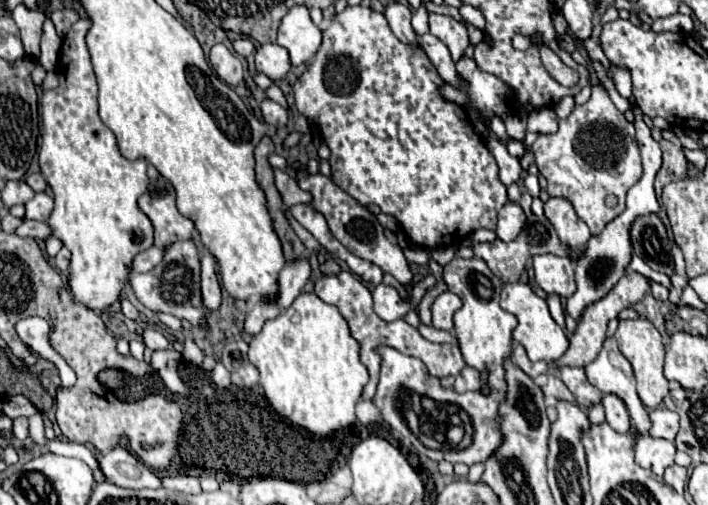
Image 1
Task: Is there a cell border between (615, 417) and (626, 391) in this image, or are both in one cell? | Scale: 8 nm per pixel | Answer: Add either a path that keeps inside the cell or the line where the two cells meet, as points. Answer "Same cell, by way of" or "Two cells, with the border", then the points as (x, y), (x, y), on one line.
Two cells, with the border (603, 394), (613, 393), (614, 395), (618, 395), (618, 397), (620, 397), (620, 399), (624, 401), (627, 407), (627, 412), (630, 414), (632, 429)

